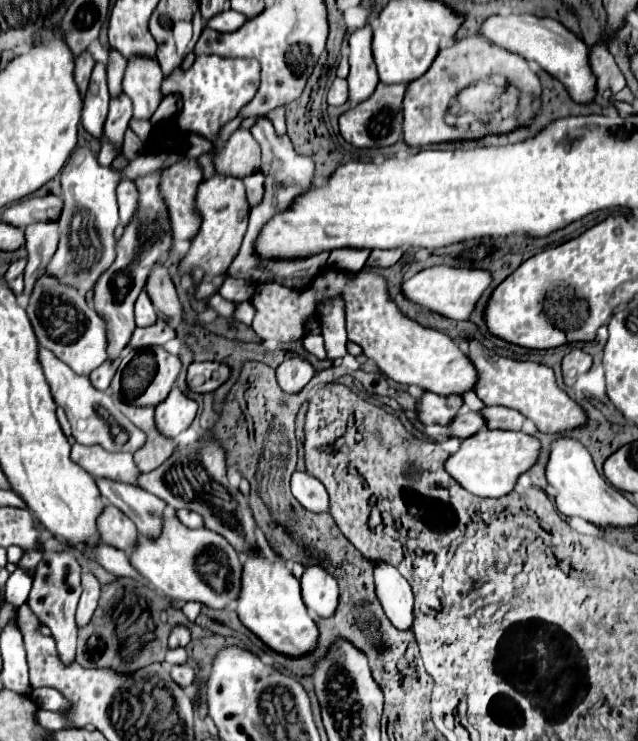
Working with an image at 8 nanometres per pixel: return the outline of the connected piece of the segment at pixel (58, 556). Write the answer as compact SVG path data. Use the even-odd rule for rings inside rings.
M54 552L54 554L44 554L42 562L34 568L34 586L28 596L28 606L32 612L38 616L42 624L46 624L56 638L58 646L58 656L62 662L70 664L76 654L76 622L74 622L74 612L76 604L80 598L80 564L76 558L68 552Z

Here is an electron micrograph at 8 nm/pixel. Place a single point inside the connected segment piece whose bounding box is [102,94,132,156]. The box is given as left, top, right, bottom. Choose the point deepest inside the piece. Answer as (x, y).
(120, 112)

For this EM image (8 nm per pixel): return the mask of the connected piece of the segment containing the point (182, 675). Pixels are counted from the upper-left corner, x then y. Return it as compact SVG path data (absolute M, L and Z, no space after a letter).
M182 664L182 666L172 666L172 678L176 684L180 686L190 686L192 680L194 680L194 670L188 666L188 664Z

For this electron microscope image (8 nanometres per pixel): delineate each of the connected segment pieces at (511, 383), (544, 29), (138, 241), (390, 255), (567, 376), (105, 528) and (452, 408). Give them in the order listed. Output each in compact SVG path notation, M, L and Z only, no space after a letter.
M476 338L466 340L466 346L466 356L474 362L474 368L478 368L478 386L474 386L474 392L486 406L514 408L530 418L538 426L538 430L546 434L562 434L584 424L582 408L564 390L558 388L552 368L530 360L518 362L500 356L494 350L488 350Z
M534 14L490 16L482 24L480 34L488 42L492 42L500 48L506 48L510 52L516 52L522 58L526 58L528 62L536 62L540 68L544 68L552 76L558 76L558 80L566 86L566 90L570 92L570 96L576 102L586 104L596 96L596 92L594 92L596 80L588 68L588 46L580 38L576 38L570 30L566 30L560 22L556 22L552 18L538 18Z
M152 172L144 178L136 180L140 200L138 200L138 212L134 214L132 222L126 226L124 236L116 242L116 262L102 274L102 278L94 286L94 308L102 318L106 318L106 336L108 336L108 360L118 362L122 358L122 350L128 348L132 332L136 328L134 324L134 300L138 298L140 290L146 284L148 272L152 266L170 250L172 236L170 236L170 222L166 206L158 194L158 172Z
M392 248L392 250L372 250L366 266L380 266L380 268L390 268L402 258L404 250L402 248Z
M574 348L570 350L564 358L562 358L562 378L566 386L572 386L576 382L576 378L584 372L588 372L592 366L592 356Z
M106 504L102 508L102 514L98 514L96 526L98 526L98 534L102 542L114 548L120 548L126 554L136 544L138 530L134 522L130 522L130 518L126 518L126 514L122 514L122 510L118 510L116 506Z
M424 392L422 398L416 404L418 410L418 420L428 426L428 424L440 424L446 426L460 410L462 398L458 394L448 394L448 396L438 396L434 392Z

